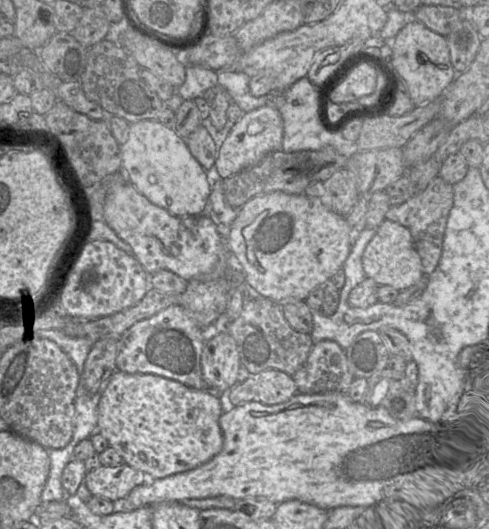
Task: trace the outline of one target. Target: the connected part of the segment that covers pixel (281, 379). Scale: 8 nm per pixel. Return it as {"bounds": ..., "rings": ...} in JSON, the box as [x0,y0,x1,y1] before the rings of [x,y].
{"bounds":[256,369,297,405],"rings":[[[267,369],[256,374],[257,401],[264,405],[286,402],[297,393],[293,377],[276,369]]]}

